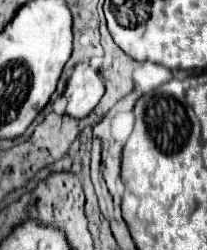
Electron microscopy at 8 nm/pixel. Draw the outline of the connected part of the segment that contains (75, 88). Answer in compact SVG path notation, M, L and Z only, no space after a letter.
M77 64L63 92L67 98L65 114L71 118L85 118L97 106L103 92L101 76L89 64Z

